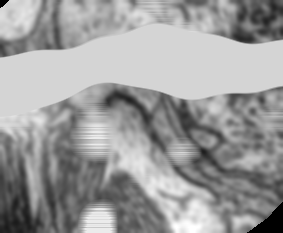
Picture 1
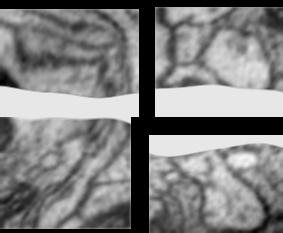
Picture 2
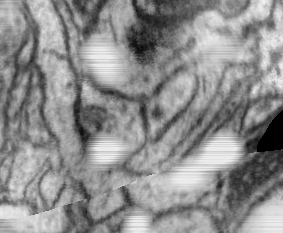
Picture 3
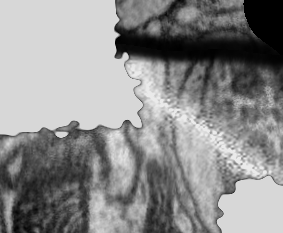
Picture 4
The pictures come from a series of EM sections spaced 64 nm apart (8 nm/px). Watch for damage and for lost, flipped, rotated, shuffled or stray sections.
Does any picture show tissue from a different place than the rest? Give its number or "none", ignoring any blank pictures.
none

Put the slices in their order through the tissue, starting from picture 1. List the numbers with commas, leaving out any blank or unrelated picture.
1, 3, 4, 2

